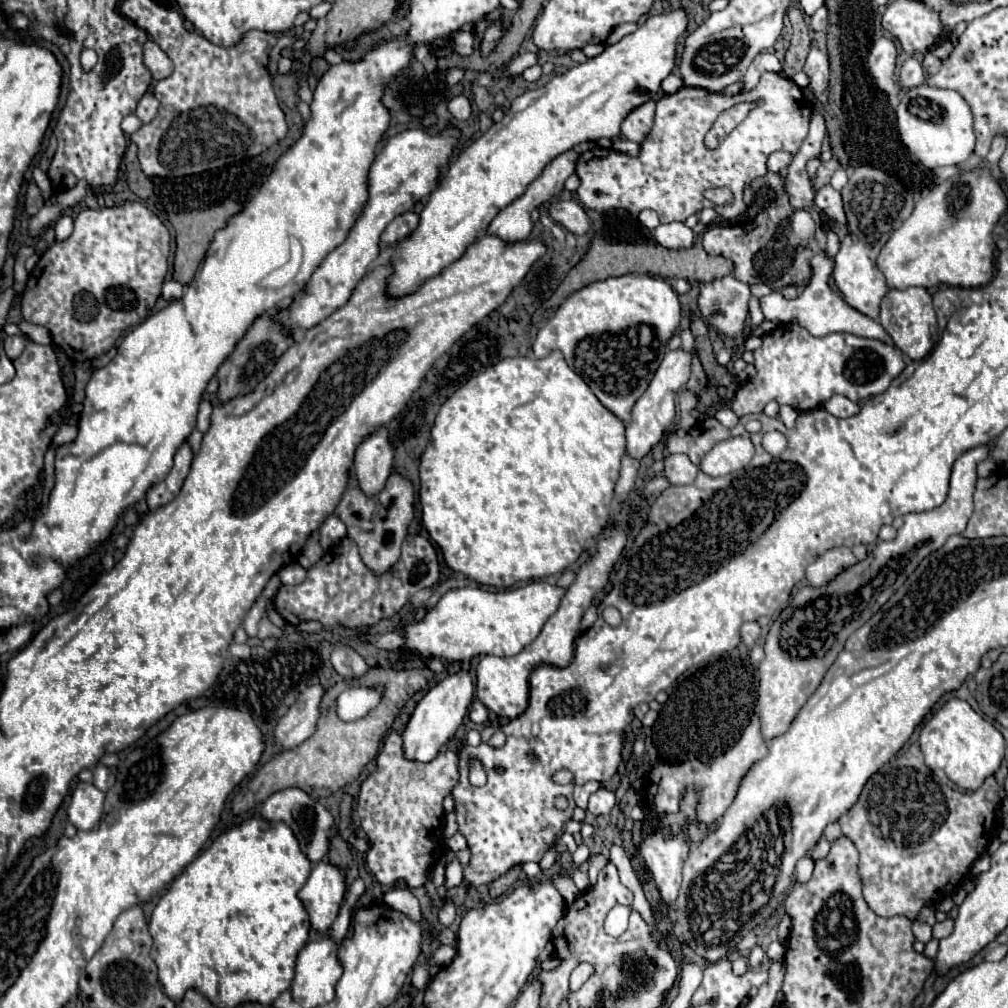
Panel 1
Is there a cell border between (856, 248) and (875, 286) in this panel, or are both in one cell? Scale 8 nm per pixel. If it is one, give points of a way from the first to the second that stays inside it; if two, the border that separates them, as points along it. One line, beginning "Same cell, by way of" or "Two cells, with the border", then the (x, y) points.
Same cell, by way of (871, 287)

